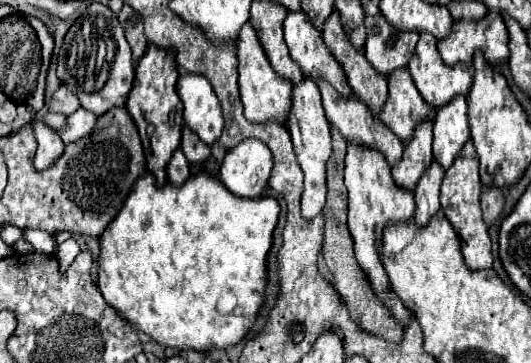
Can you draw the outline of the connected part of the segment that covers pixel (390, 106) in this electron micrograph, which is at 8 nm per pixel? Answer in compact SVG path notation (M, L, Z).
M407 68L397 70L397 74L389 74L387 82L389 96L381 108L379 118L401 138L401 142L409 142L417 122L425 120L425 116L433 118L435 108L423 100Z

